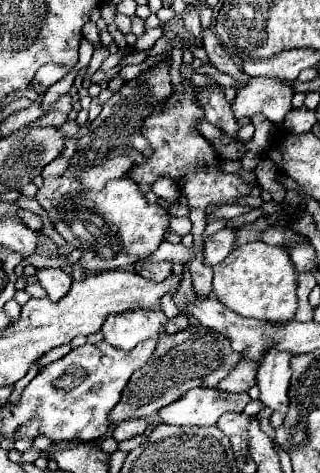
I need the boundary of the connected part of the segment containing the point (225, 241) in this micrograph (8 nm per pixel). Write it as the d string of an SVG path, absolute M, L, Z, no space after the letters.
M227 227L227 229L219 231L211 241L205 243L205 249L203 249L205 263L207 265L221 263L235 249L235 241L237 241L237 229Z

